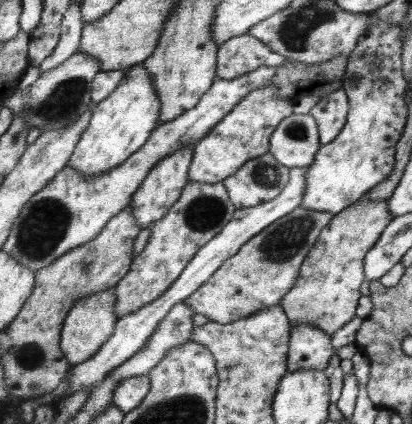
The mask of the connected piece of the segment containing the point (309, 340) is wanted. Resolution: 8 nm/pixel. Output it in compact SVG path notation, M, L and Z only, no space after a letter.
M298 324L297 326L292 326L288 344L288 372L296 372L296 370L300 368L304 368L305 370L324 370L334 355L332 343L333 340L331 336L319 330L316 326L312 326L312 324Z

